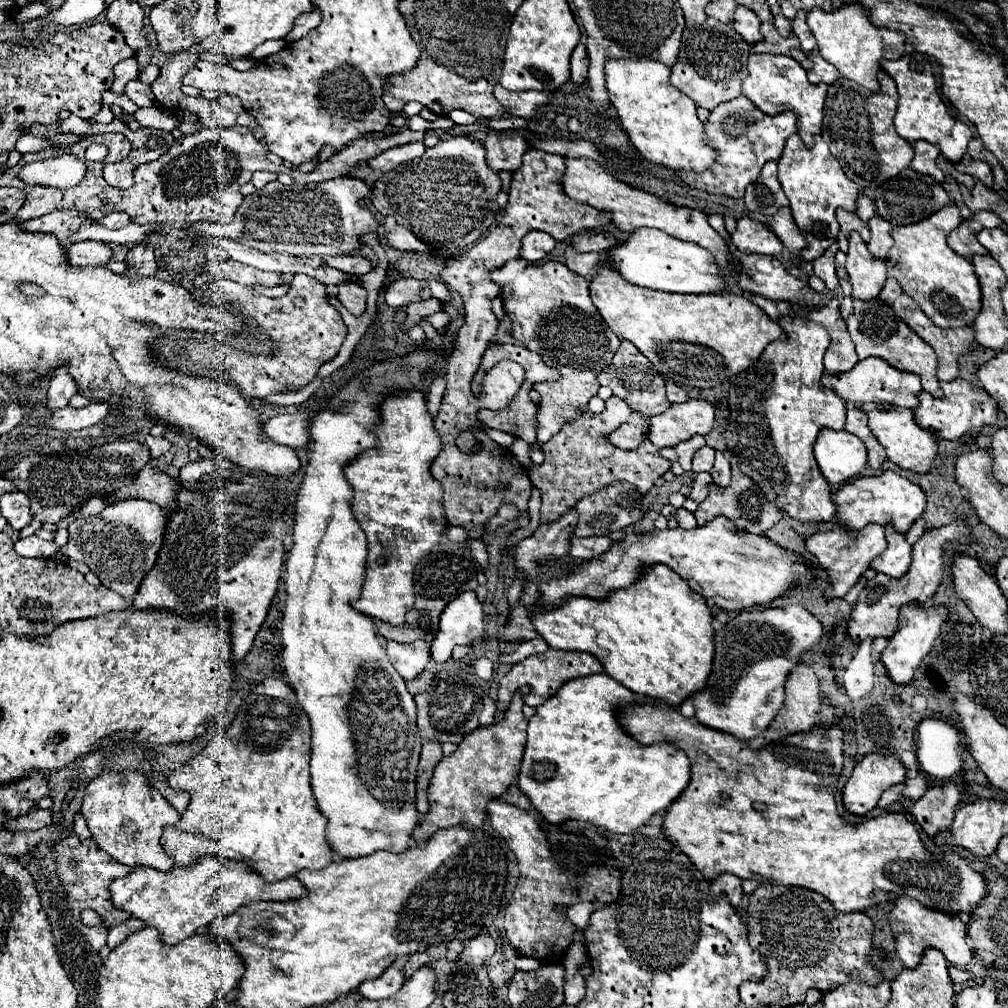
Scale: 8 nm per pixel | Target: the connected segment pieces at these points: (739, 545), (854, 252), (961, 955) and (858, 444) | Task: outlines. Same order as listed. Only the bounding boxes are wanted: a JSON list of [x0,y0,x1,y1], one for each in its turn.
[[540,517,814,611],[846,231,886,301],[888,897,974,969],[814,429,868,485]]

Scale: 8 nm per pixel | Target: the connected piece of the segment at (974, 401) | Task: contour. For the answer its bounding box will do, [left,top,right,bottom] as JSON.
[914,379,998,439]

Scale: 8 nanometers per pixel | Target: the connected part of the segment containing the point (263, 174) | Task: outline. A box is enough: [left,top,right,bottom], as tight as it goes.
[242,171,278,195]

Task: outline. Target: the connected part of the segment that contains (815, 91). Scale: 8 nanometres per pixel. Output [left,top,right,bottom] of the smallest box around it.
[742,55,828,145]

